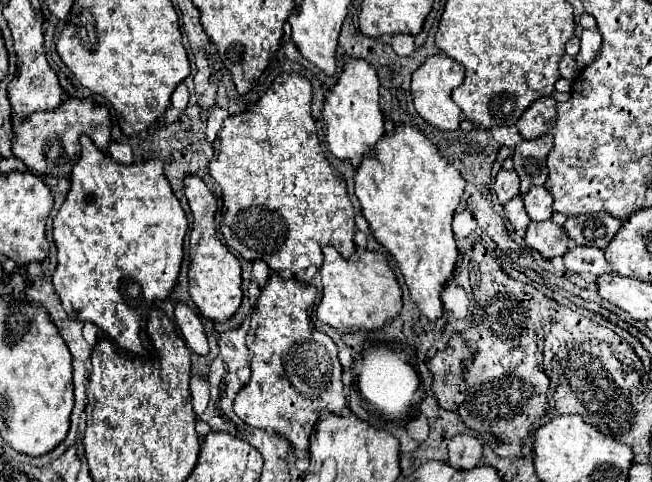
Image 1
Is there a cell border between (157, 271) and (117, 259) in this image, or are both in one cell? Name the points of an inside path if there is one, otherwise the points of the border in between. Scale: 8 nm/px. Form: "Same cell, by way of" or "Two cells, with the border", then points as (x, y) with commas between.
Same cell, by way of (136, 277)

